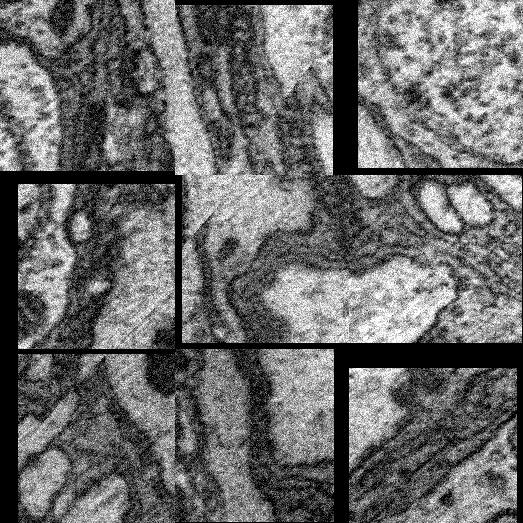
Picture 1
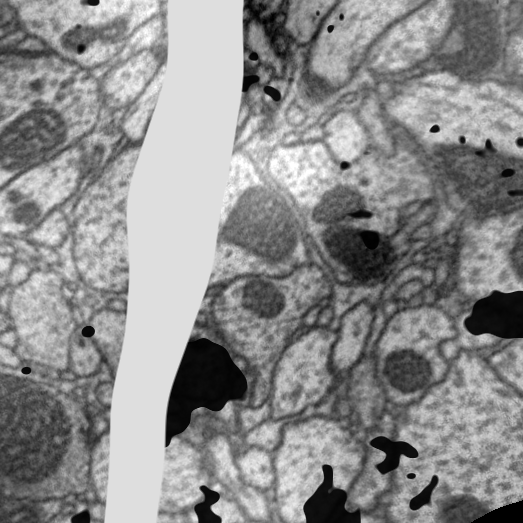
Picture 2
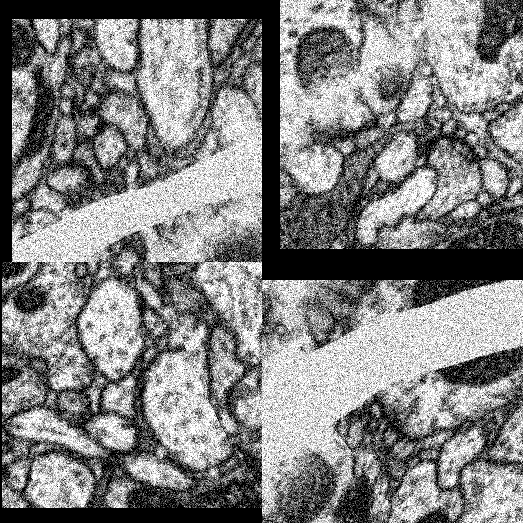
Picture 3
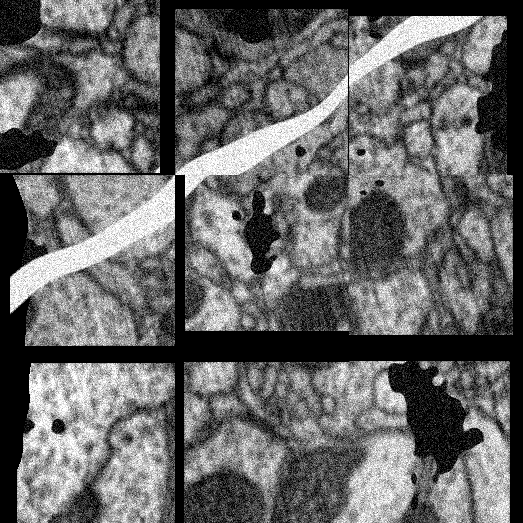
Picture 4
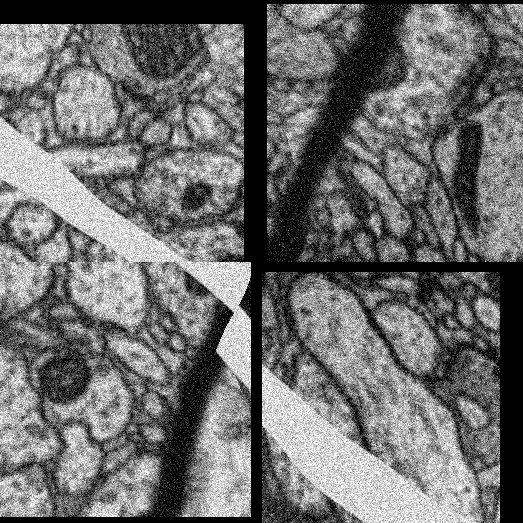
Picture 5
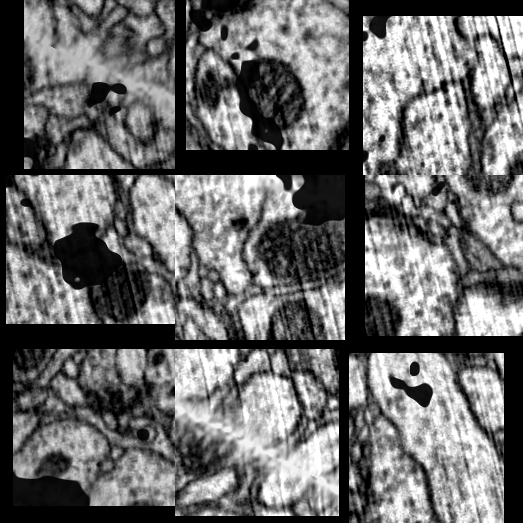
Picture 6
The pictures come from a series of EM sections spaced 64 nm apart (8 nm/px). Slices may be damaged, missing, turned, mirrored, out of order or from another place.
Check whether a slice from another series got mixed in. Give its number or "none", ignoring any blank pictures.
1

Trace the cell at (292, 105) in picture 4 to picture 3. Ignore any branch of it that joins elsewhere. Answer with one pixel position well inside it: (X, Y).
(495, 179)

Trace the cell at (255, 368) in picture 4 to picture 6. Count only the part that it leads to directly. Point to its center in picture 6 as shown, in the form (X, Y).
(192, 332)

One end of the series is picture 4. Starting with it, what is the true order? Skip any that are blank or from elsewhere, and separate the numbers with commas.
4, 2, 5, 3, 6

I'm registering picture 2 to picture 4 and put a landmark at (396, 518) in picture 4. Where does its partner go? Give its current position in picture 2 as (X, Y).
(457, 74)

